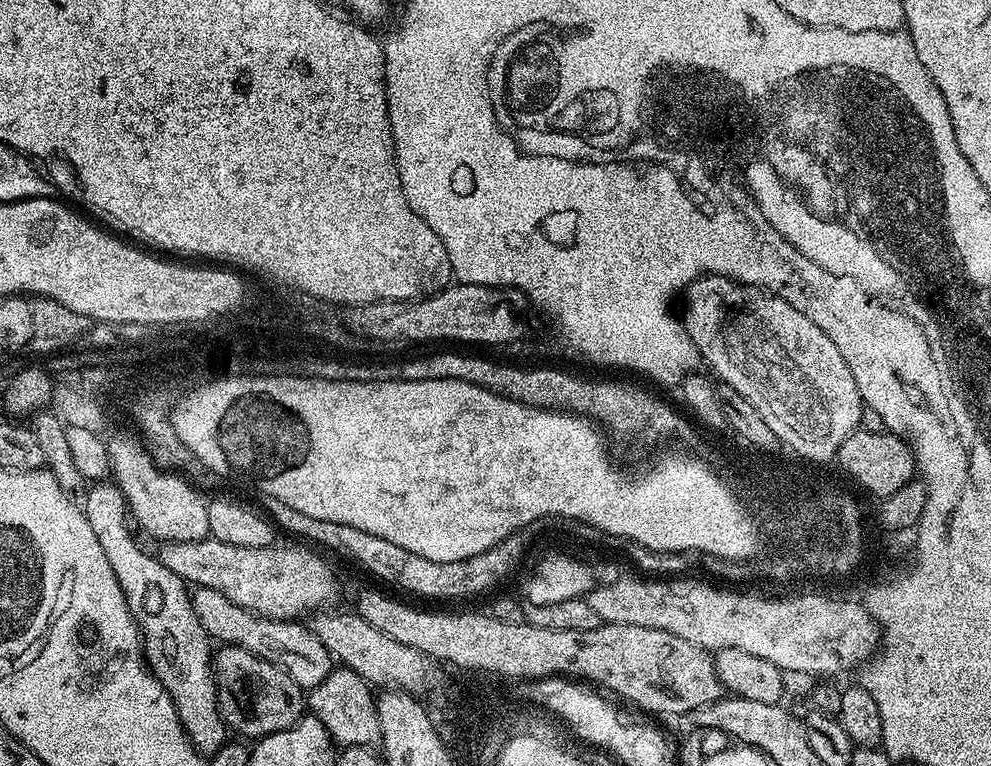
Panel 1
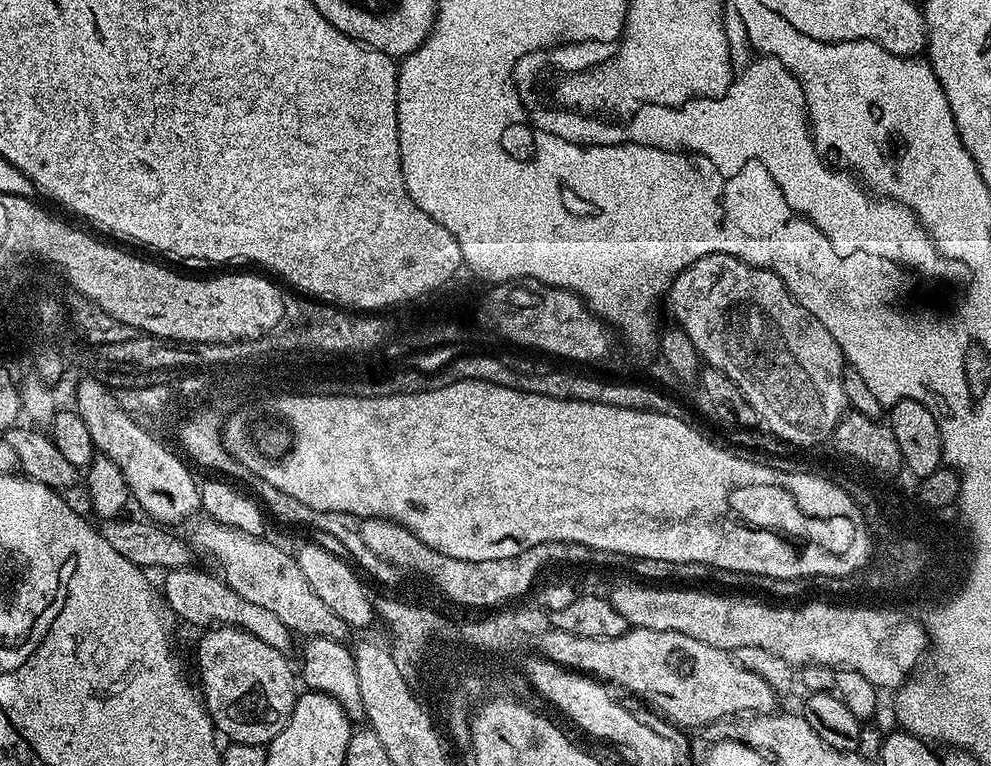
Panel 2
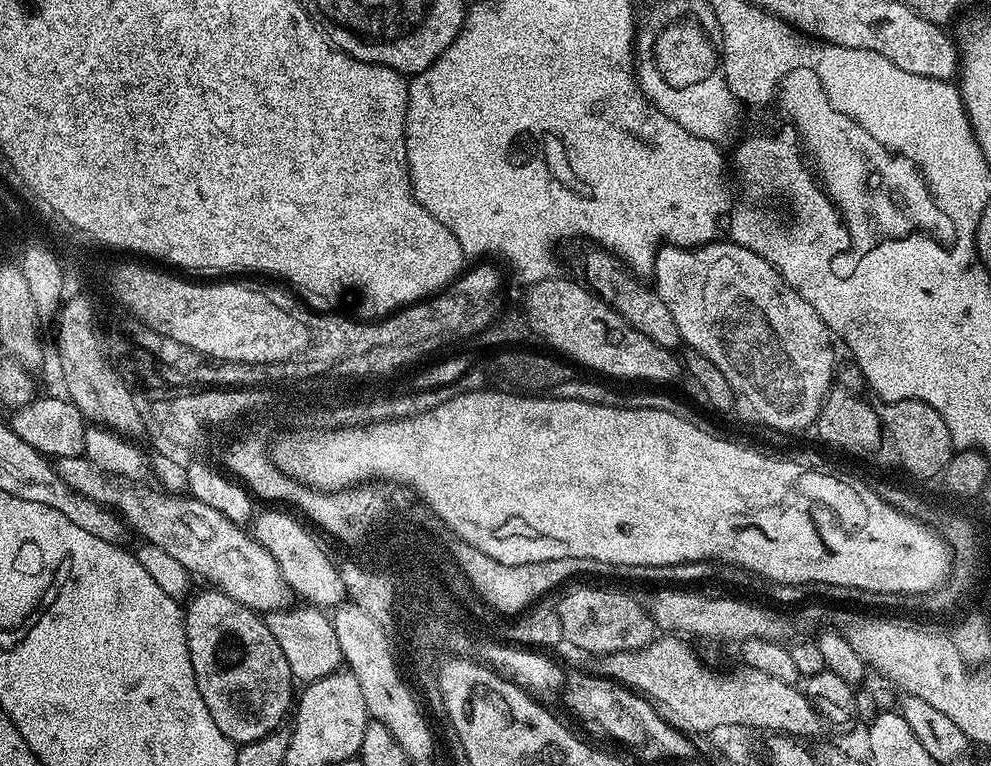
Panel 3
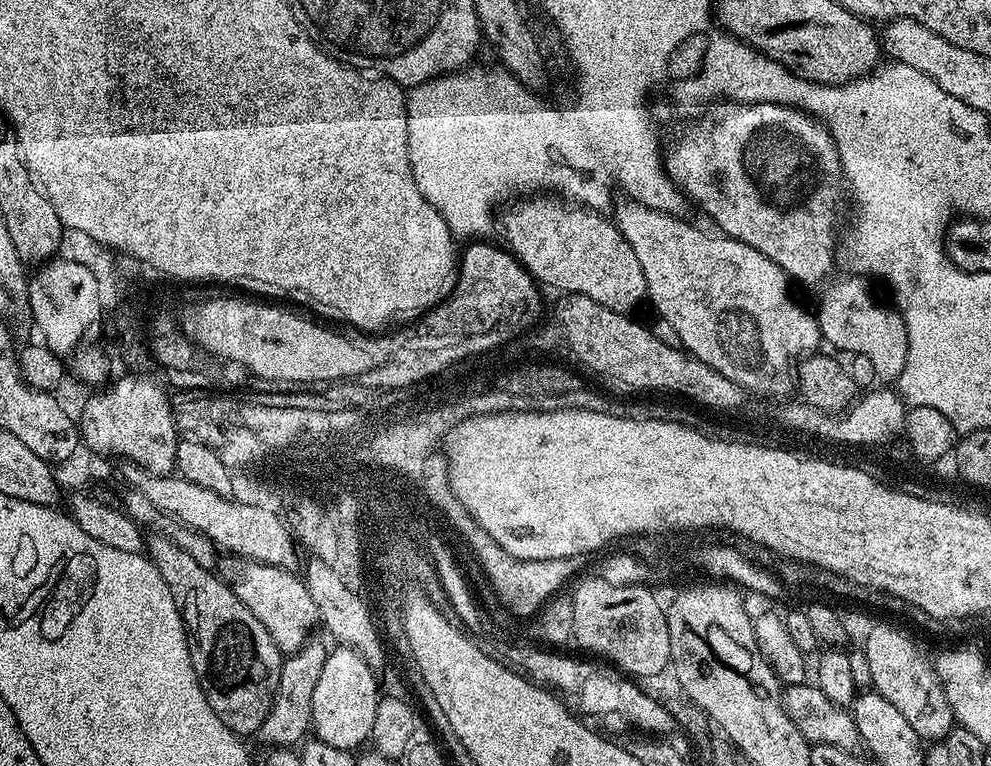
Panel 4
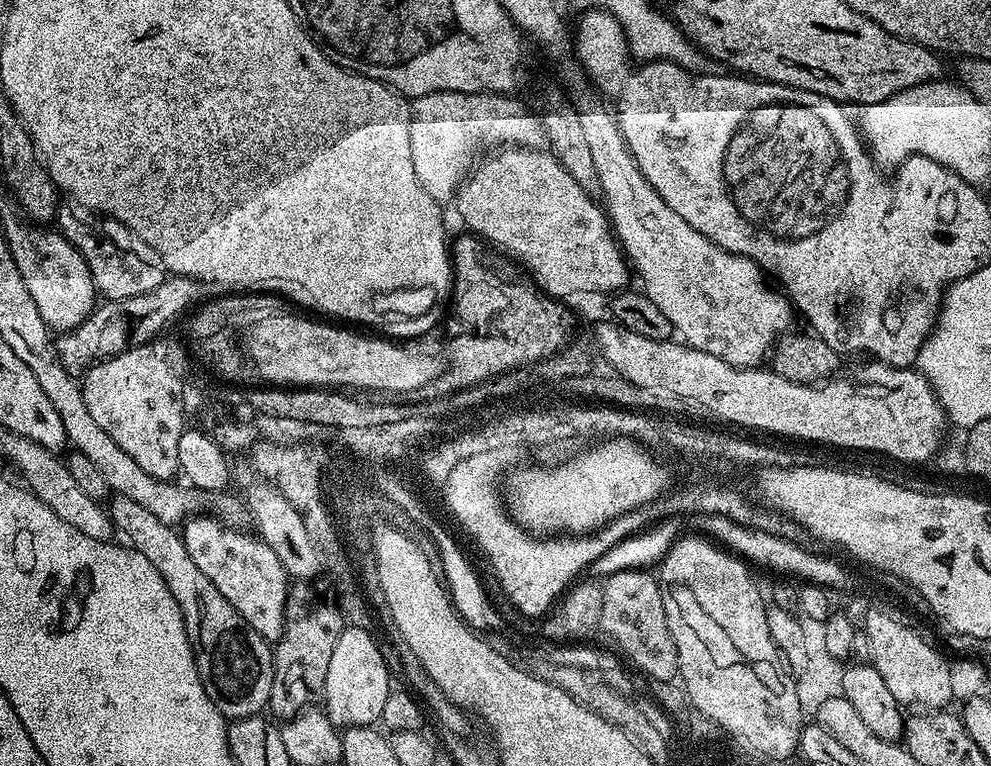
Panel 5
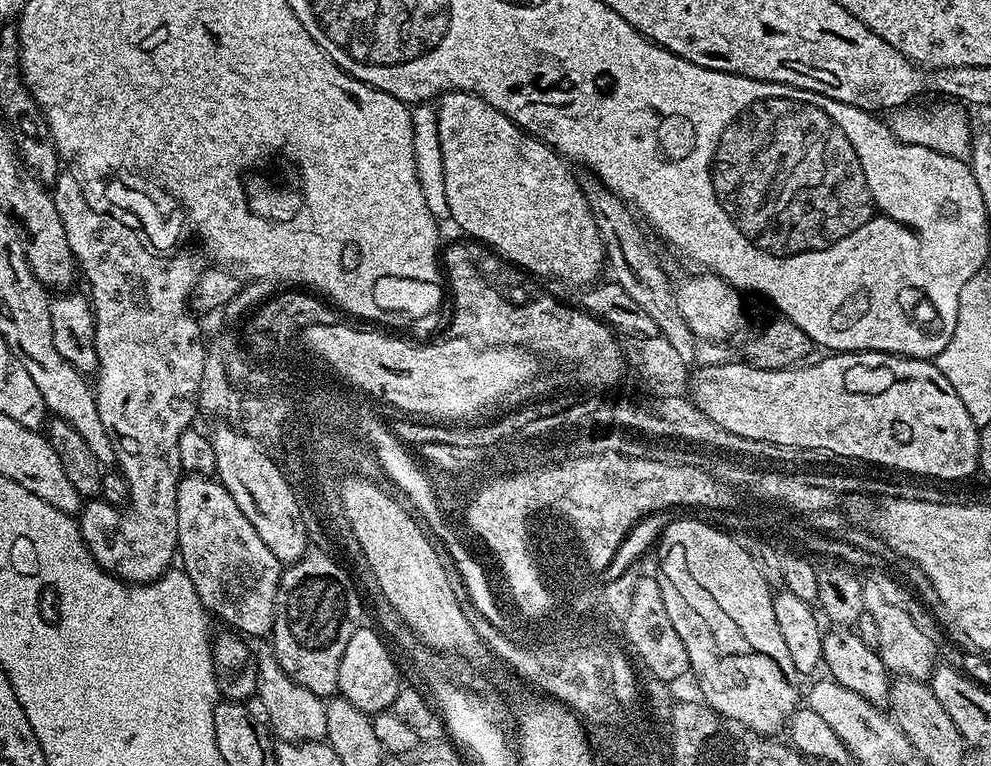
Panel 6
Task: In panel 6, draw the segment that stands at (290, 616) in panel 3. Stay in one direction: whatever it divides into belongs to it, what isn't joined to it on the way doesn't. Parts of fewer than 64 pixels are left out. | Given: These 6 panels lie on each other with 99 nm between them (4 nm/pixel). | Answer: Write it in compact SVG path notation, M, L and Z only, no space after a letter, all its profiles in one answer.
M185 475L176 491L176 509L178 560L190 582L194 582L200 601L213 617L221 616L228 624L236 623L234 628L237 633L248 638L267 637L272 631L272 619L276 613L276 595L282 571L280 560L266 550L266 542L258 538L252 523L242 514L242 510L238 510L238 502L234 502L232 495L215 478Z

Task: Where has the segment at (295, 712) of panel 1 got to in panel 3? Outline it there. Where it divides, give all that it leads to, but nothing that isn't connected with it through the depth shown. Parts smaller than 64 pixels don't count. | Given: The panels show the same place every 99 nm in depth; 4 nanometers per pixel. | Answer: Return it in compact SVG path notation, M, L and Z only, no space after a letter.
M204 588L202 590L204 591L198 593L196 596L194 594L189 599L189 602L191 602L188 608L186 606L184 610L184 629L186 630L187 649L190 650L191 666L194 670L195 682L198 684L199 693L206 704L207 710L210 712L211 718L217 723L218 730L222 731L224 737L237 746L258 741L262 737L265 737L266 734L277 731L283 725L281 724L282 720L284 718L285 720L287 719L293 707L296 689L294 690L293 688L295 685L292 679L292 671L290 670L285 654L282 652L281 646L275 641L273 634L271 634L269 628L265 626L264 620L257 613L251 608L234 602L232 598L220 591L220 589Z

